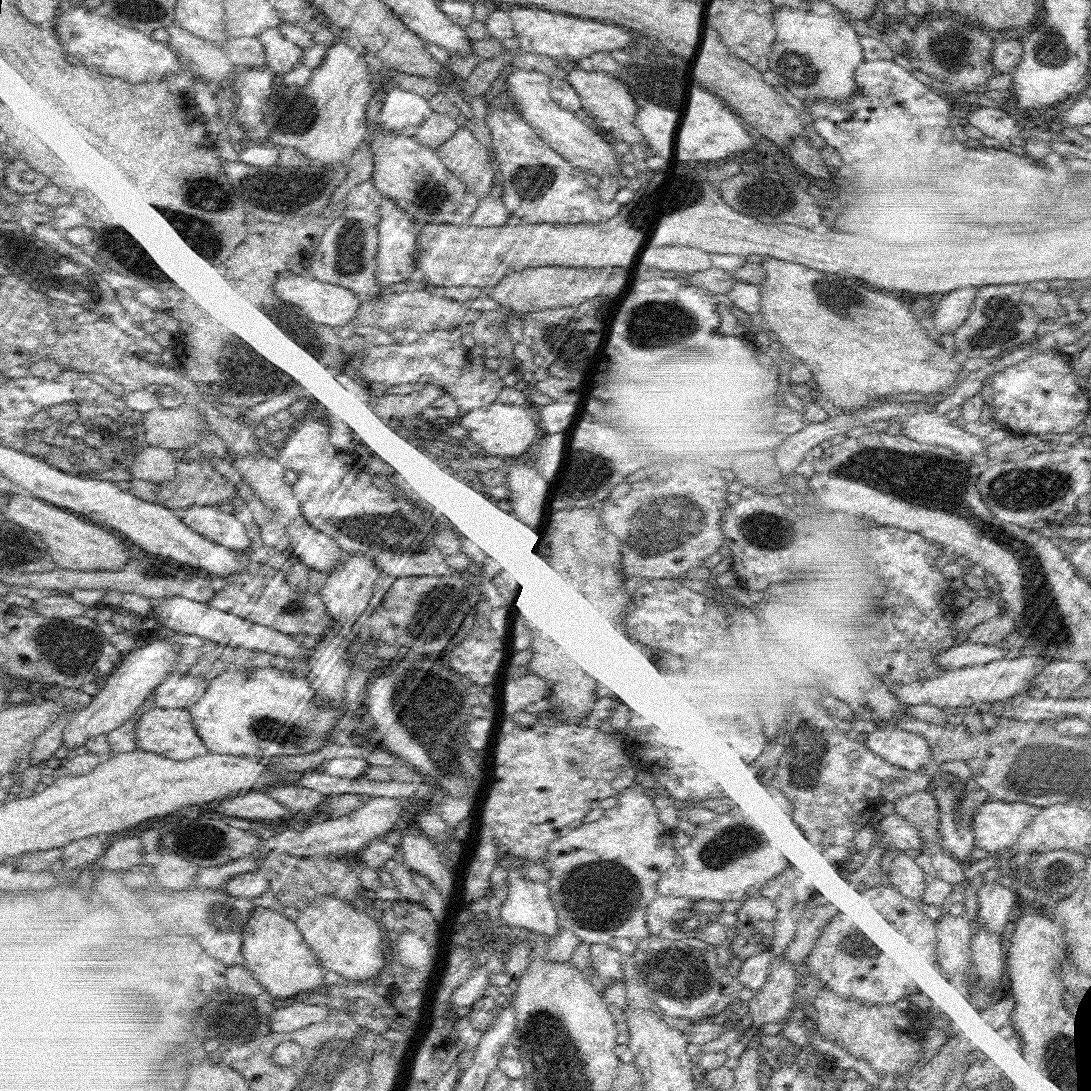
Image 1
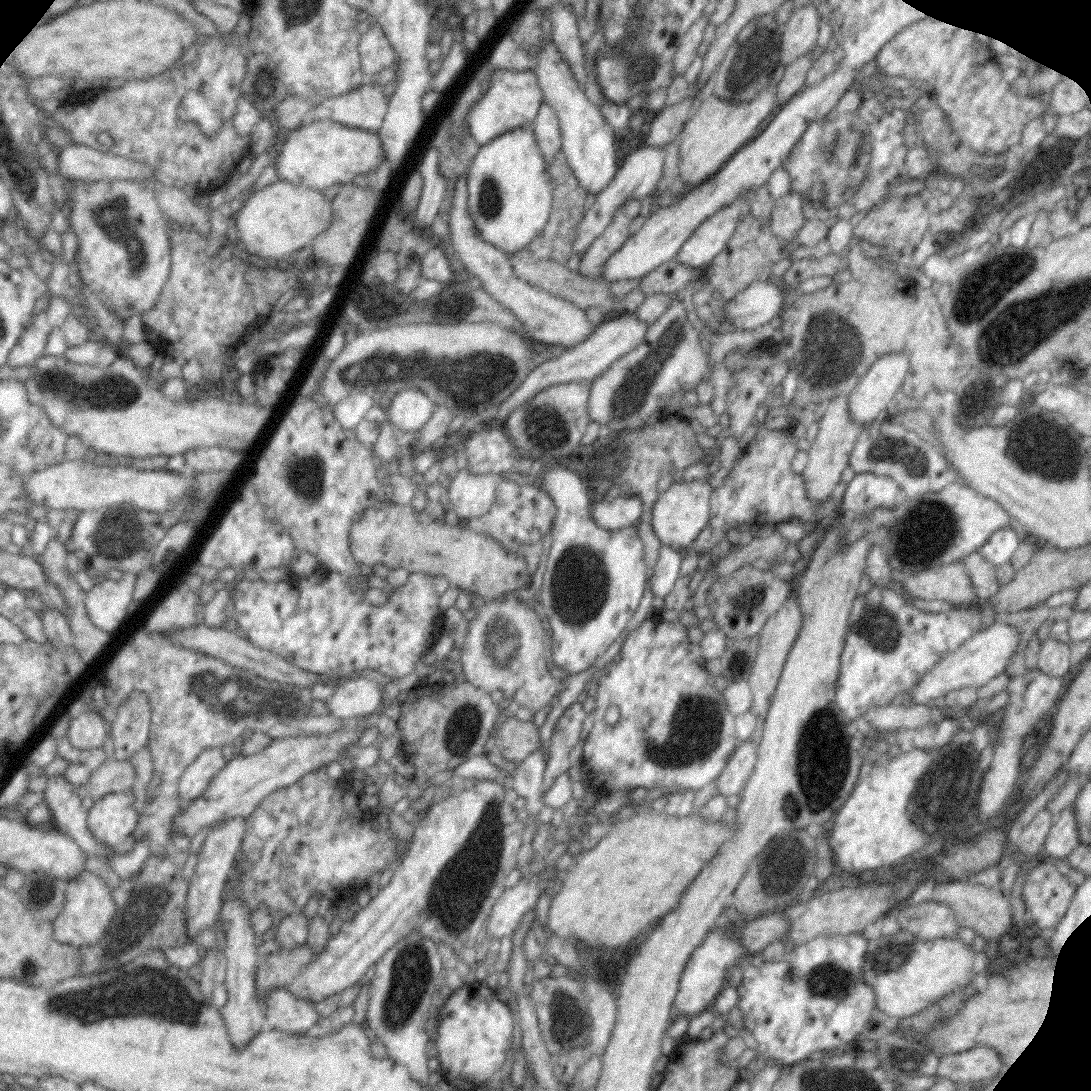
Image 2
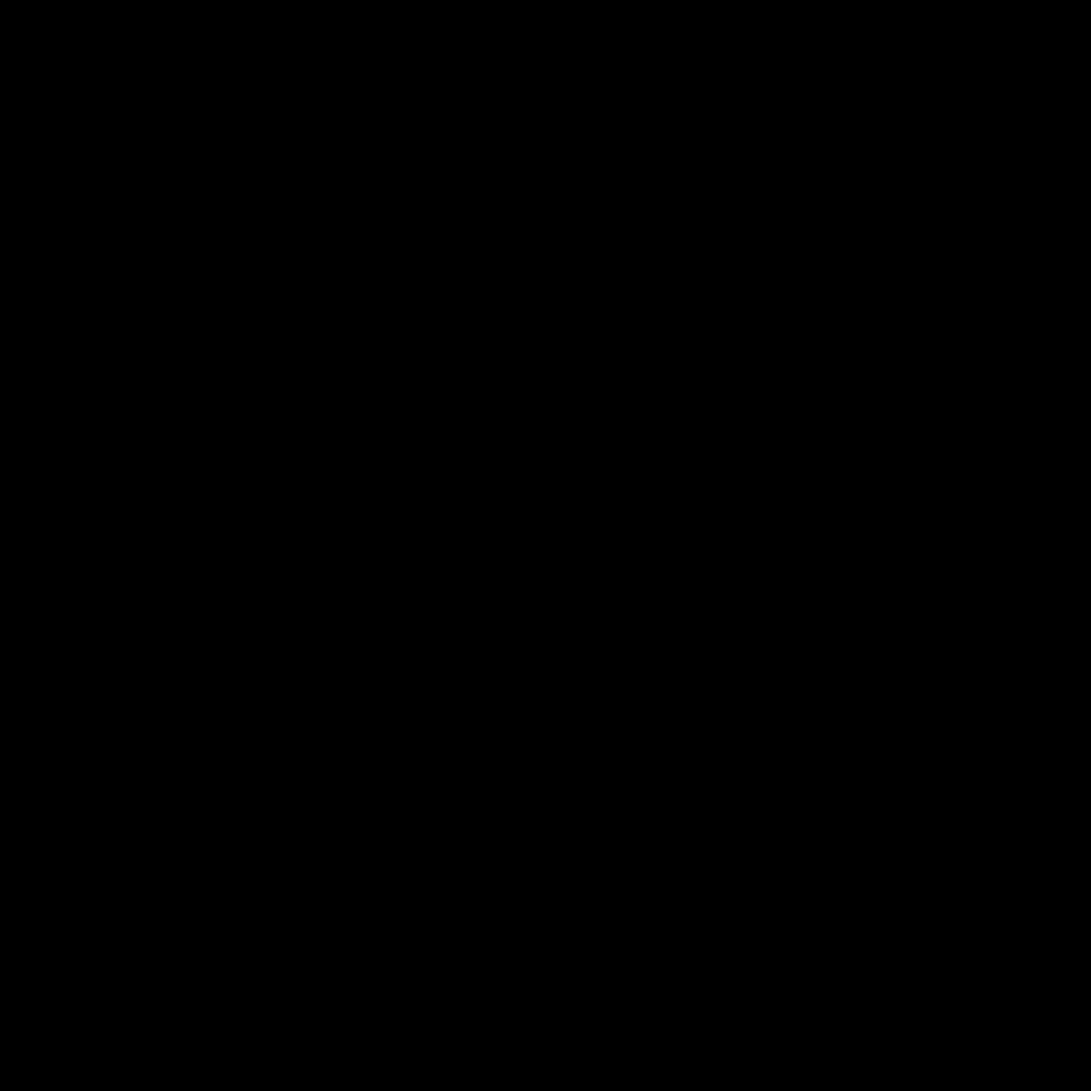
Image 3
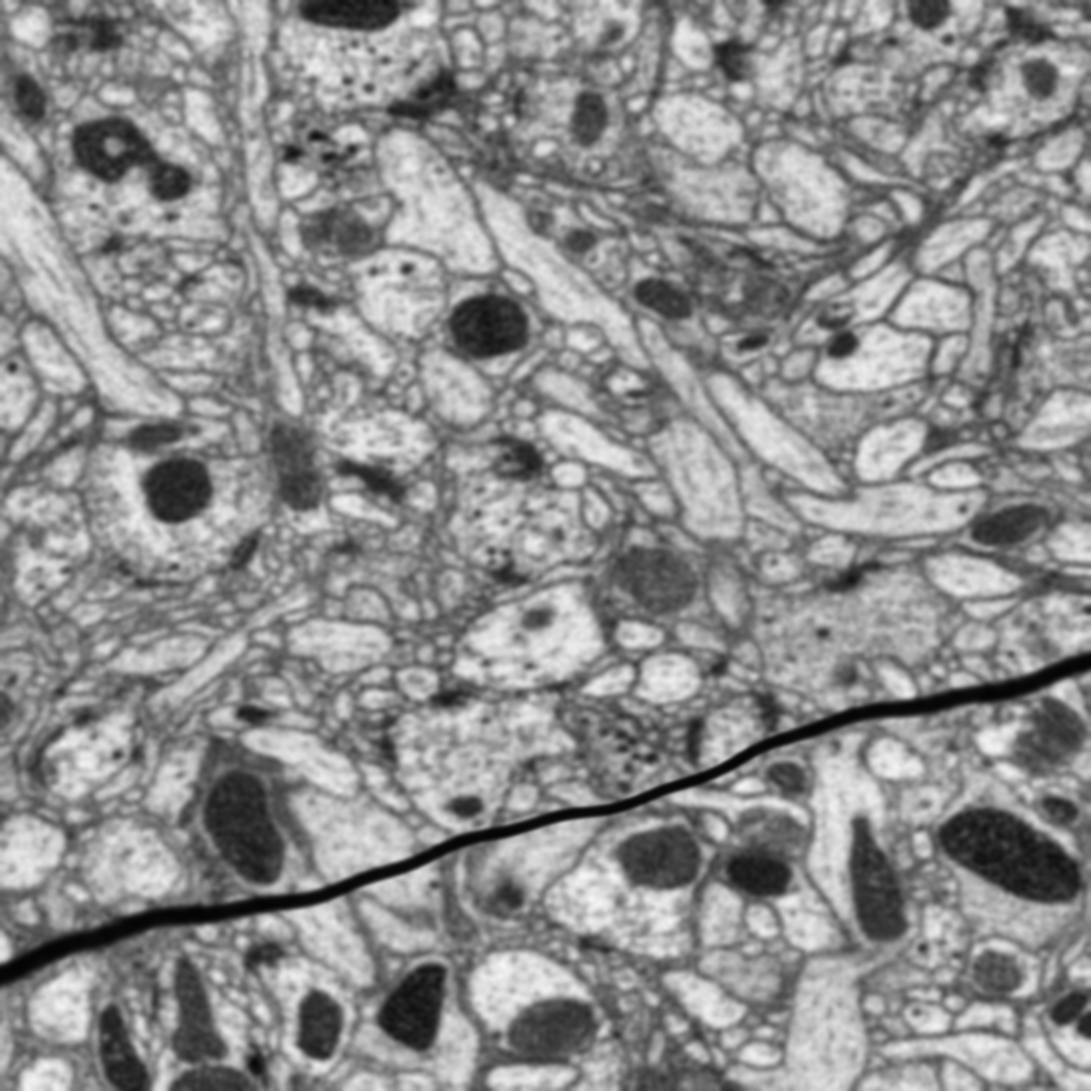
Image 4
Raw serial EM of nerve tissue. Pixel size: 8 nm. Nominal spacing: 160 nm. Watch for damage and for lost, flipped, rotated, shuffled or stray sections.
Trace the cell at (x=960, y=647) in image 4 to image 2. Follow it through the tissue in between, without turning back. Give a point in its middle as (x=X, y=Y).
(x=787, y=221)

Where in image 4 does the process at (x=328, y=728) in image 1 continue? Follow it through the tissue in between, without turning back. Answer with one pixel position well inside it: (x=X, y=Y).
(x=874, y=358)

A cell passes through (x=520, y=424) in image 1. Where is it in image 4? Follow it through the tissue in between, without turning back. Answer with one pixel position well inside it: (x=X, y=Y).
(x=675, y=677)

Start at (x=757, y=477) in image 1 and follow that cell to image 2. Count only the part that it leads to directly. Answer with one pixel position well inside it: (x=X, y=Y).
(x=517, y=740)

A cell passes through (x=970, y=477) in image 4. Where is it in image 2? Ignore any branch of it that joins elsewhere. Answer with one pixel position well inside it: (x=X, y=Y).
(x=639, y=175)

